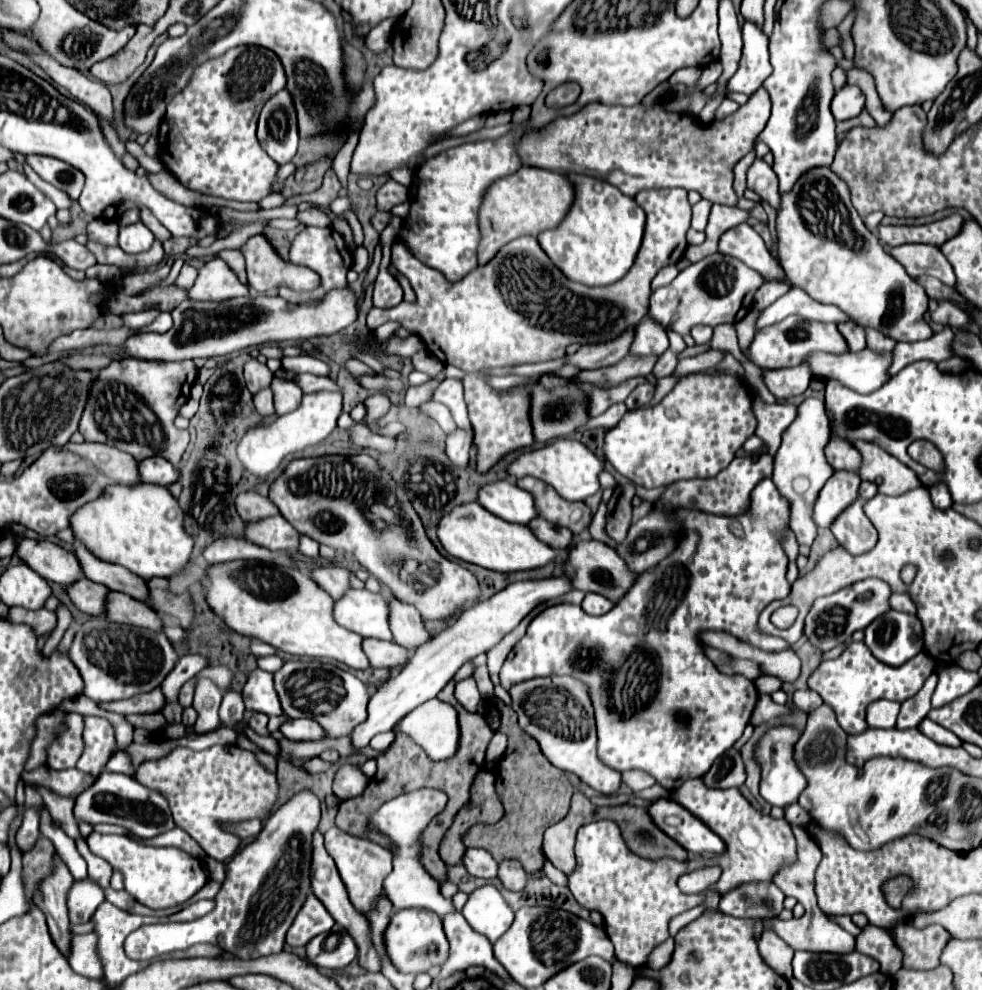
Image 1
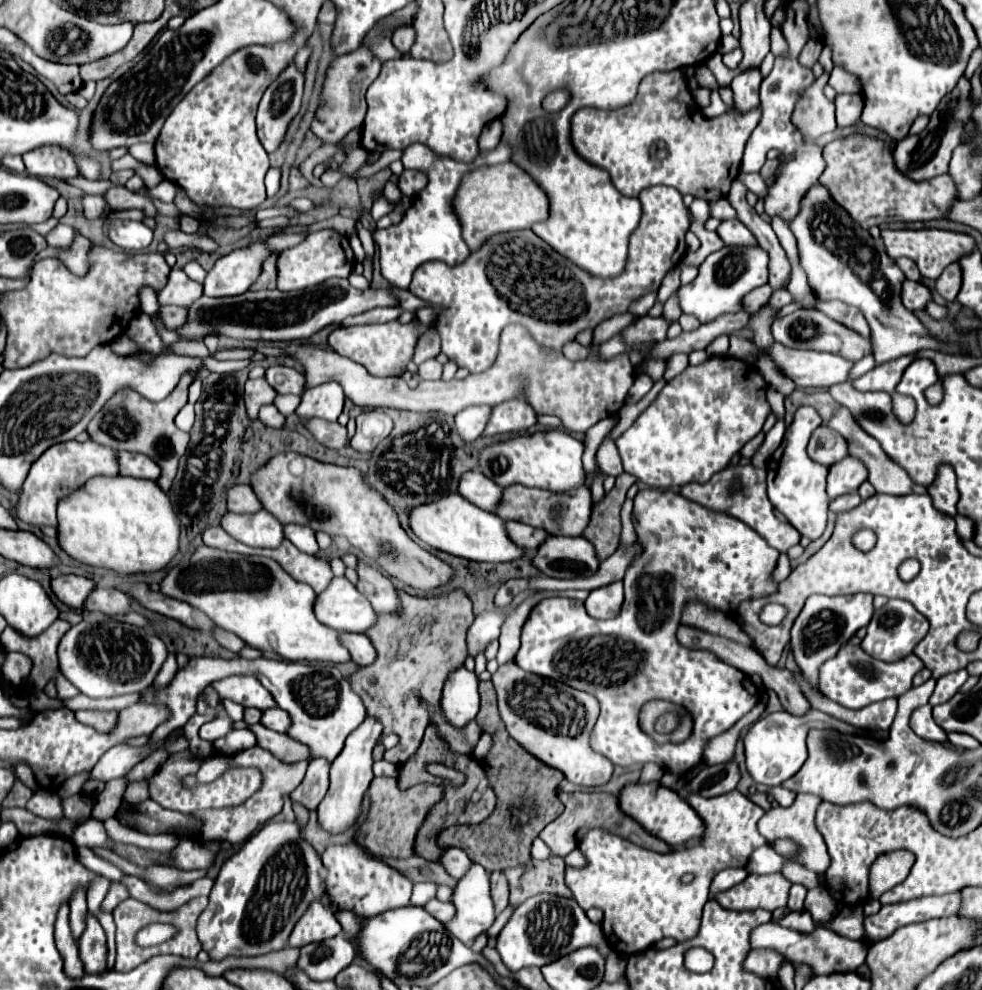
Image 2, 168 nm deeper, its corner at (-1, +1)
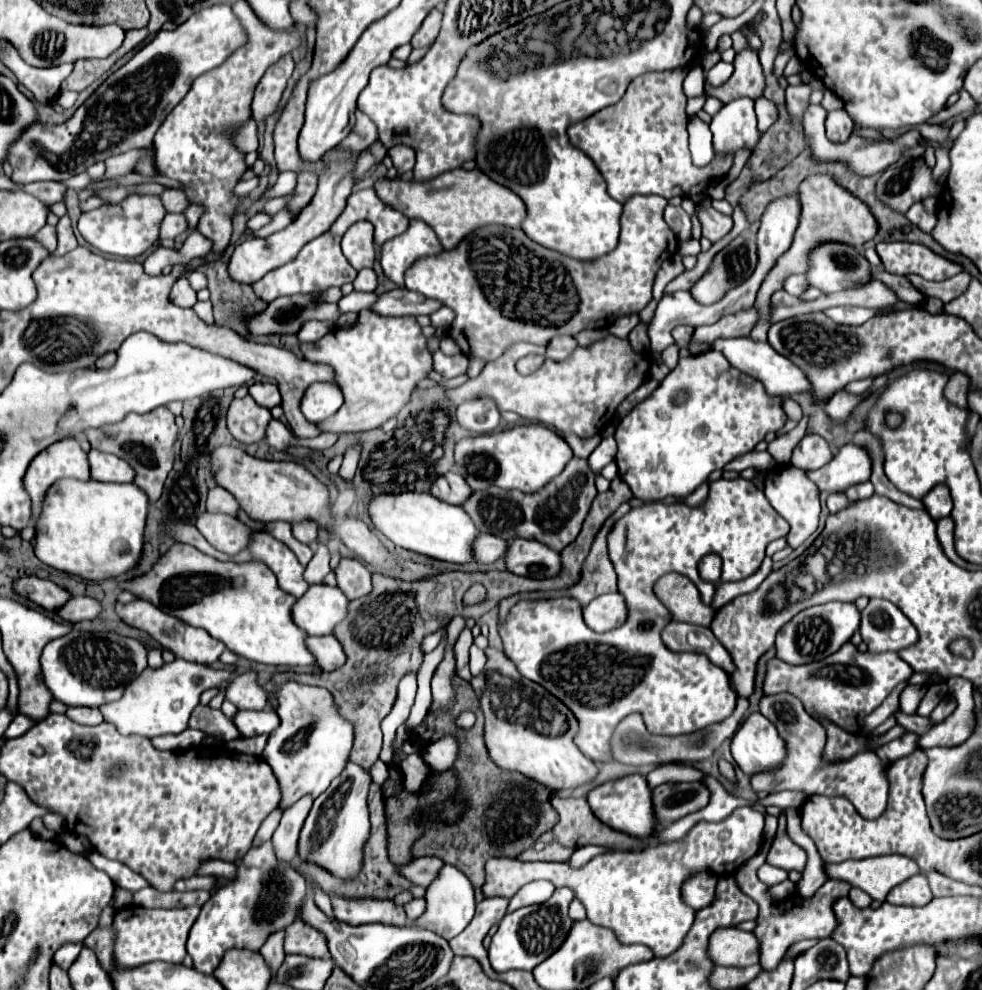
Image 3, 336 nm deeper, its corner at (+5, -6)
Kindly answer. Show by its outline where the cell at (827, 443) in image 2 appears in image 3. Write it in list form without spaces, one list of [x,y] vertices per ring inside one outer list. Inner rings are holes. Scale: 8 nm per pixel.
[[[807,434],[795,446],[791,464],[801,470],[817,470],[817,468],[825,466],[827,462],[831,462],[831,458],[833,458],[833,452],[831,452],[831,446],[827,444],[827,440],[817,434]]]

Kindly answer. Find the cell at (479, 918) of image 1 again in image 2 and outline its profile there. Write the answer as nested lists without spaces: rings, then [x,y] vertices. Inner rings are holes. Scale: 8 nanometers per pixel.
[[[473,863],[453,887],[451,903],[455,905],[455,917],[451,917],[445,927],[457,939],[471,945],[471,941],[495,921],[495,907],[489,895],[489,873]]]

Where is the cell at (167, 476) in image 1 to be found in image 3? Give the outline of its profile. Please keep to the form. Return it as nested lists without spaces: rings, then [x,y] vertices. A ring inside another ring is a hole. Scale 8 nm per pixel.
[[[91,450],[89,464],[93,470],[93,480],[99,480],[99,482],[133,482],[135,480],[135,470],[125,460],[113,454]]]

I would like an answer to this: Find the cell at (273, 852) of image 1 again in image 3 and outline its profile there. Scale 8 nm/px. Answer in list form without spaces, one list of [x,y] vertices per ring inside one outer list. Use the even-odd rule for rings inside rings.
[[[271,842],[251,848],[237,866],[235,880],[229,880],[211,894],[189,932],[187,952],[193,958],[193,968],[203,974],[213,974],[227,950],[247,948],[259,952],[271,934],[285,930],[299,918],[305,898],[305,878],[291,862],[277,858]]]

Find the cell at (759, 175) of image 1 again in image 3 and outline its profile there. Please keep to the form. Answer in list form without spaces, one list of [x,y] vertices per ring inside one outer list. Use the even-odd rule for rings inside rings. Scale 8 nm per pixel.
[[[793,274],[793,276],[789,276],[787,280],[785,280],[785,286],[783,286],[791,296],[801,296],[805,290],[807,290],[807,284],[805,284],[805,276],[797,276],[797,274]]]

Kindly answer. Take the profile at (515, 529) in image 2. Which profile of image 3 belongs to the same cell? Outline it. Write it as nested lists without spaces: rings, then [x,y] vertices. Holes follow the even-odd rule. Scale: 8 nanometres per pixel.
[[[481,534],[481,536],[477,536],[477,554],[479,554],[477,562],[493,564],[505,556],[507,548],[509,548],[507,540],[493,536],[493,534]]]

